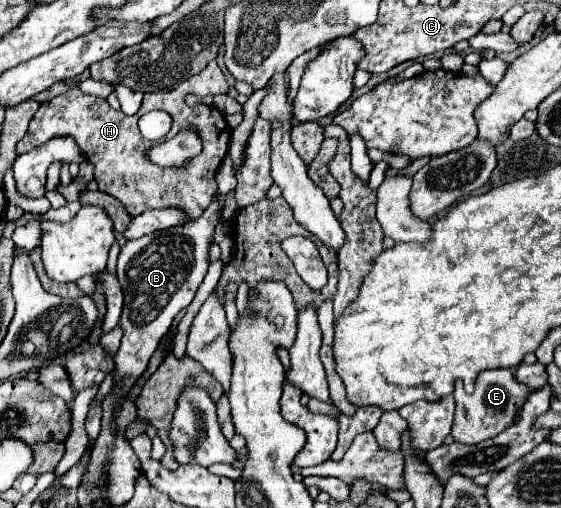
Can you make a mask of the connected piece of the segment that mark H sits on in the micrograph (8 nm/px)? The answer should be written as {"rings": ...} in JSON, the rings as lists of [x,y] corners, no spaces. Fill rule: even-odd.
{"rings":[[[215,60],[209,62],[209,66],[201,70],[201,74],[195,74],[193,78],[185,80],[175,90],[145,94],[143,104],[135,116],[125,116],[121,110],[113,110],[107,104],[107,100],[87,96],[79,92],[77,88],[71,88],[65,94],[51,98],[49,104],[39,106],[39,110],[35,112],[27,128],[25,138],[21,138],[21,142],[17,144],[17,154],[27,154],[29,150],[43,146],[51,138],[69,136],[77,140],[77,146],[81,148],[81,152],[95,166],[94,179],[98,184],[98,189],[115,196],[119,202],[123,202],[123,206],[129,210],[131,216],[139,216],[143,210],[149,210],[149,208],[177,206],[185,210],[187,220],[193,220],[203,214],[203,210],[211,204],[211,200],[217,194],[215,172],[227,154],[227,144],[229,144],[227,130],[231,128],[227,126],[223,114],[217,108],[205,106],[205,104],[187,106],[185,96],[187,94],[215,94],[217,92],[215,88],[229,88],[225,74],[221,72]],[[149,110],[167,110],[173,116],[171,132],[163,140],[169,140],[173,138],[173,134],[179,134],[181,130],[187,130],[187,128],[197,130],[197,134],[205,138],[201,154],[197,154],[197,158],[193,158],[193,162],[189,162],[185,170],[161,170],[161,166],[153,166],[153,162],[145,158],[145,150],[149,150],[149,146],[159,144],[159,142],[145,140],[137,128],[139,116]]]}

